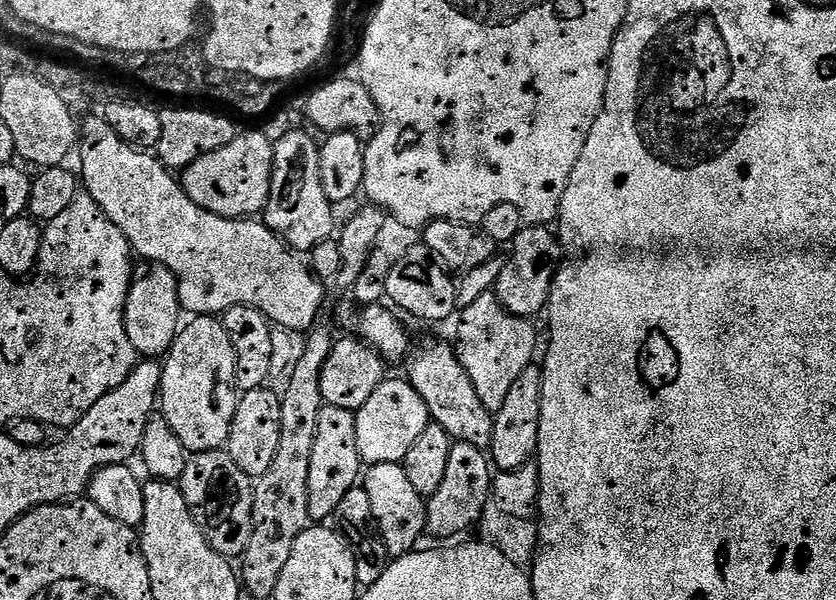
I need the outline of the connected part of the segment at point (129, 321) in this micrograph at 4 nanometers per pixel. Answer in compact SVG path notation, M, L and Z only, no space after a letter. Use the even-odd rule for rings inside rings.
M140 262L135 265L134 272L136 277L128 291L124 307L126 338L130 338L130 346L134 346L137 357L167 357L182 327L180 283L175 274L161 264Z

